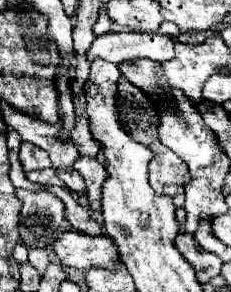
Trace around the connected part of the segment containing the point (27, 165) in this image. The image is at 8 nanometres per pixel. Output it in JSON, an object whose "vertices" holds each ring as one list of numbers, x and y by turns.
{"vertices":[[27,141,21,143,19,161,21,161,25,173,35,171,35,169,47,169,47,167,51,167,49,155,43,149,37,149,37,145,29,145]]}

